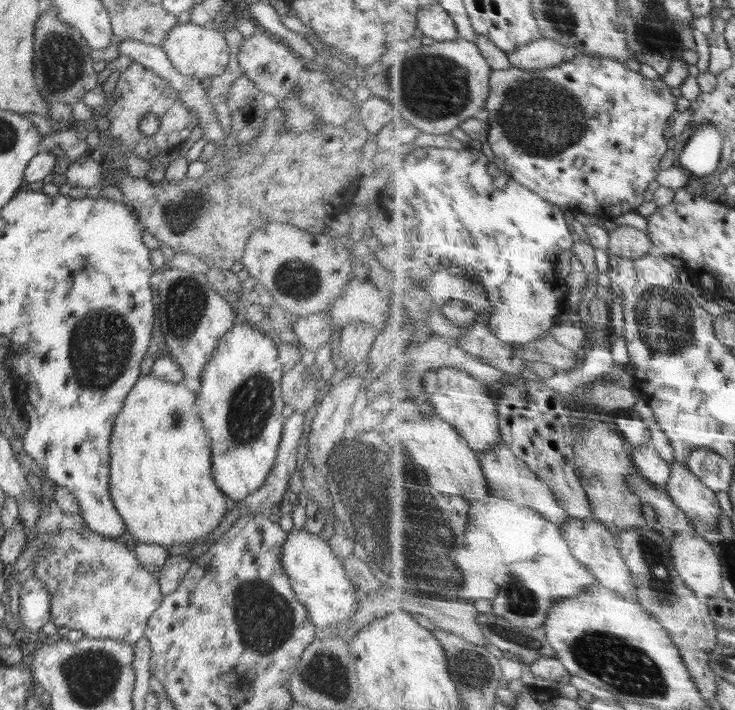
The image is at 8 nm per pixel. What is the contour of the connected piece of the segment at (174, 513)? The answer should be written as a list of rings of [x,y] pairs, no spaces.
[[[154,373],[140,375],[130,392],[126,395],[123,402],[122,410],[119,410],[118,416],[115,418],[112,434],[110,437],[110,497],[114,502],[114,507],[122,522],[126,524],[126,532],[132,536],[137,542],[150,543],[164,547],[167,551],[172,546],[188,544],[192,540],[204,538],[214,531],[222,522],[223,518],[228,514],[228,510],[234,506],[234,502],[228,499],[220,488],[214,483],[214,474],[211,467],[211,442],[210,437],[206,434],[202,426],[201,418],[198,414],[198,407],[195,405],[196,393],[186,389],[182,383],[168,382],[166,379],[158,378]]]

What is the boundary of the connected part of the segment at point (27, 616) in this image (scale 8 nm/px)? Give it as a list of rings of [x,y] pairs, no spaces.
[[[31,577],[21,585],[19,616],[31,633],[40,634],[50,620],[51,598],[46,585]]]

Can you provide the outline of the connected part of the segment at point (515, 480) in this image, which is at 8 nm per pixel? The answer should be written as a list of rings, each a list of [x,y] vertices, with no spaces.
[[[505,442],[497,444],[488,452],[478,453],[482,468],[484,468],[484,474],[488,477],[488,483],[490,484],[490,496],[498,496],[526,504],[538,510],[545,518],[557,523],[561,527],[568,524],[568,520],[572,518],[572,515],[560,506],[560,501],[558,501],[556,493],[550,489],[548,484],[543,482],[529,464],[518,458]]]

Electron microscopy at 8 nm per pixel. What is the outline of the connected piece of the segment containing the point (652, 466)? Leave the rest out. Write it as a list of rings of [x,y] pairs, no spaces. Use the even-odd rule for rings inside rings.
[[[651,444],[634,448],[633,453],[638,472],[654,484],[666,487],[672,478],[672,464],[664,460]]]

